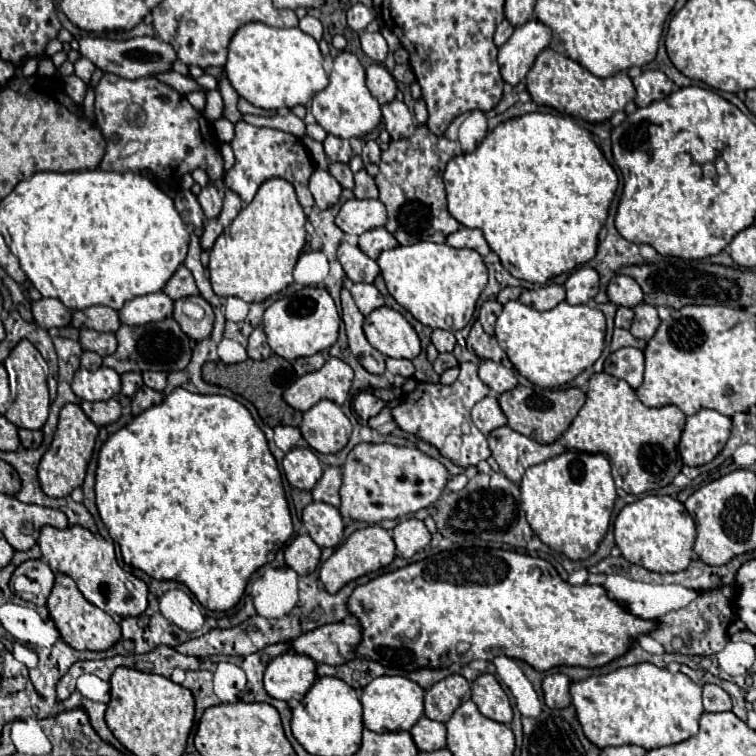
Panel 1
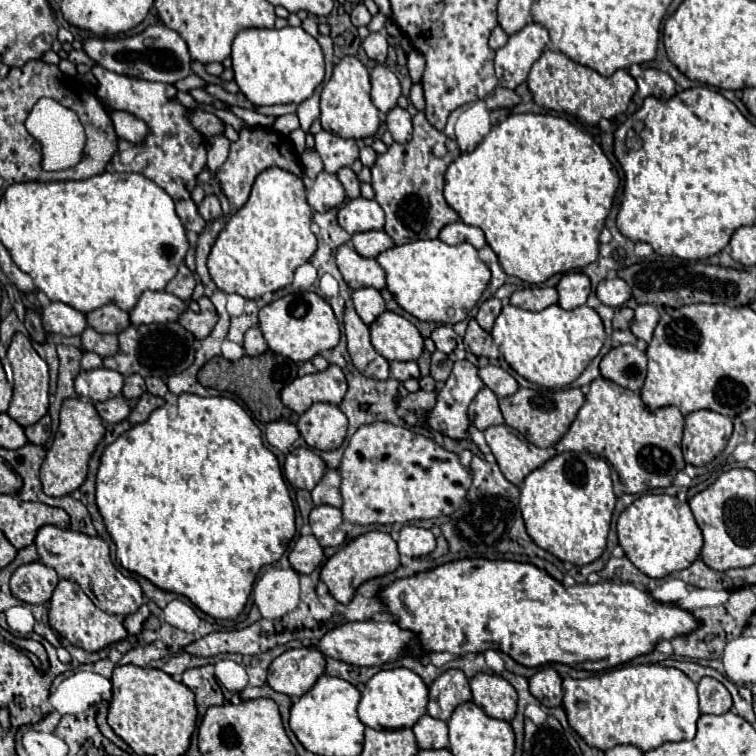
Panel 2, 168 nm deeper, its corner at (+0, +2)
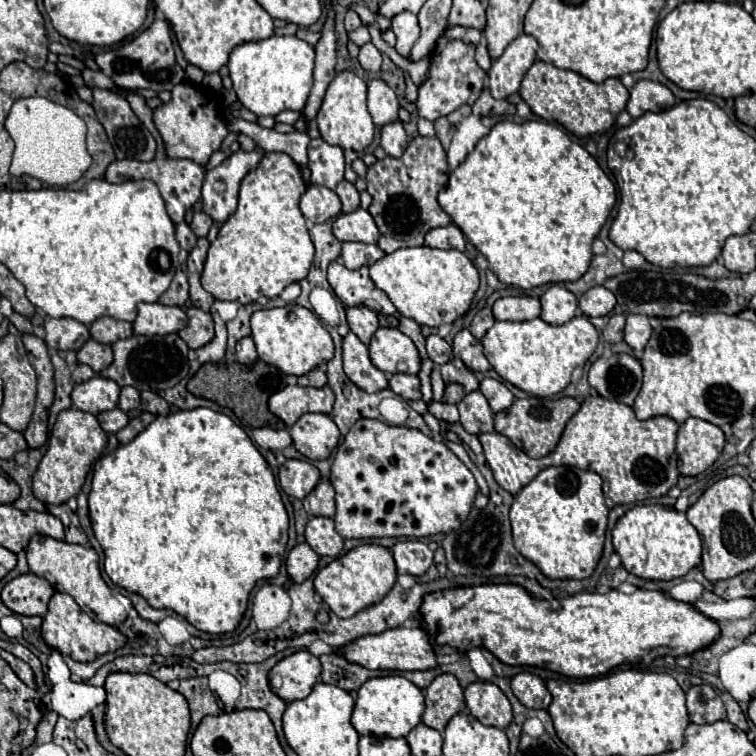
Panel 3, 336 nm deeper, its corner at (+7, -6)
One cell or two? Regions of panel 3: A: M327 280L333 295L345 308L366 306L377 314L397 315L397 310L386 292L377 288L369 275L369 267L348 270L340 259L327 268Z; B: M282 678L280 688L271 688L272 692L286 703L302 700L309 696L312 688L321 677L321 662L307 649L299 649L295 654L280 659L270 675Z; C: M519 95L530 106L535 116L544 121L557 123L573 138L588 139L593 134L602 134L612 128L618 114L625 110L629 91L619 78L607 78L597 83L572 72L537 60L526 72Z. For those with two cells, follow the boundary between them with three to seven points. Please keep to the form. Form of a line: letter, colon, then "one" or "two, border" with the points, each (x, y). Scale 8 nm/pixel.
A: one
B: one
C: one

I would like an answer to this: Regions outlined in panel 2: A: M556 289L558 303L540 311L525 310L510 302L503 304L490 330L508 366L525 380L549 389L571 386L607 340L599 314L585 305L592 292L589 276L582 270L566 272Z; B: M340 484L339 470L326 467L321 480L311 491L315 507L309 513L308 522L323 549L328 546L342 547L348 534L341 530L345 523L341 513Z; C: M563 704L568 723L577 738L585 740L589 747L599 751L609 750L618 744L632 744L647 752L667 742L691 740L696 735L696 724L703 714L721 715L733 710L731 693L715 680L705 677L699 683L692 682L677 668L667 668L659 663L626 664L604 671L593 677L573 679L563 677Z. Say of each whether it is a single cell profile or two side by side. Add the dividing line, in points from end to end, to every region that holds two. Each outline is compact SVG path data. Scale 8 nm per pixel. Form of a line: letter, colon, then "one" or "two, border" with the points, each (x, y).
A: two, border (557, 303), (565, 309), (584, 305)
B: two, border (315, 505), (327, 503), (340, 509)
C: two, border (698, 683), (697, 698), (701, 712)

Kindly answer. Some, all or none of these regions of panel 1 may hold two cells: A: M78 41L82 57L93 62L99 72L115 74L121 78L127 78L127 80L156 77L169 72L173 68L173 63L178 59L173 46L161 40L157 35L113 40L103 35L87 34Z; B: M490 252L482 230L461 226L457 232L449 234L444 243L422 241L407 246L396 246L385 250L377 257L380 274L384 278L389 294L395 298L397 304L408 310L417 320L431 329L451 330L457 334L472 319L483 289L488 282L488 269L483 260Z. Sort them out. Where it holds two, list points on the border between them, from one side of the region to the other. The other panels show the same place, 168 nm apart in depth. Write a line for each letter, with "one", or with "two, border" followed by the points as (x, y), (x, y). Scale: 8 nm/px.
A: one
B: two, border (443, 243), (457, 248), (470, 247), (482, 257)

